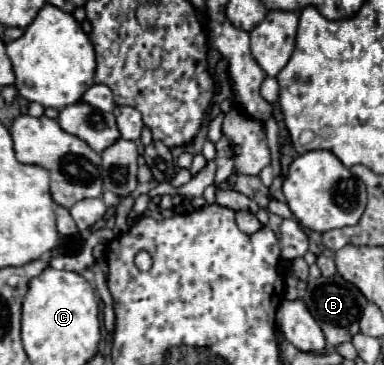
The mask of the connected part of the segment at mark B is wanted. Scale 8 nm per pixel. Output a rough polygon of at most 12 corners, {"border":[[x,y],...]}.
{"border":[[339,274],[311,278],[303,302],[329,346],[359,332],[367,298]]}

